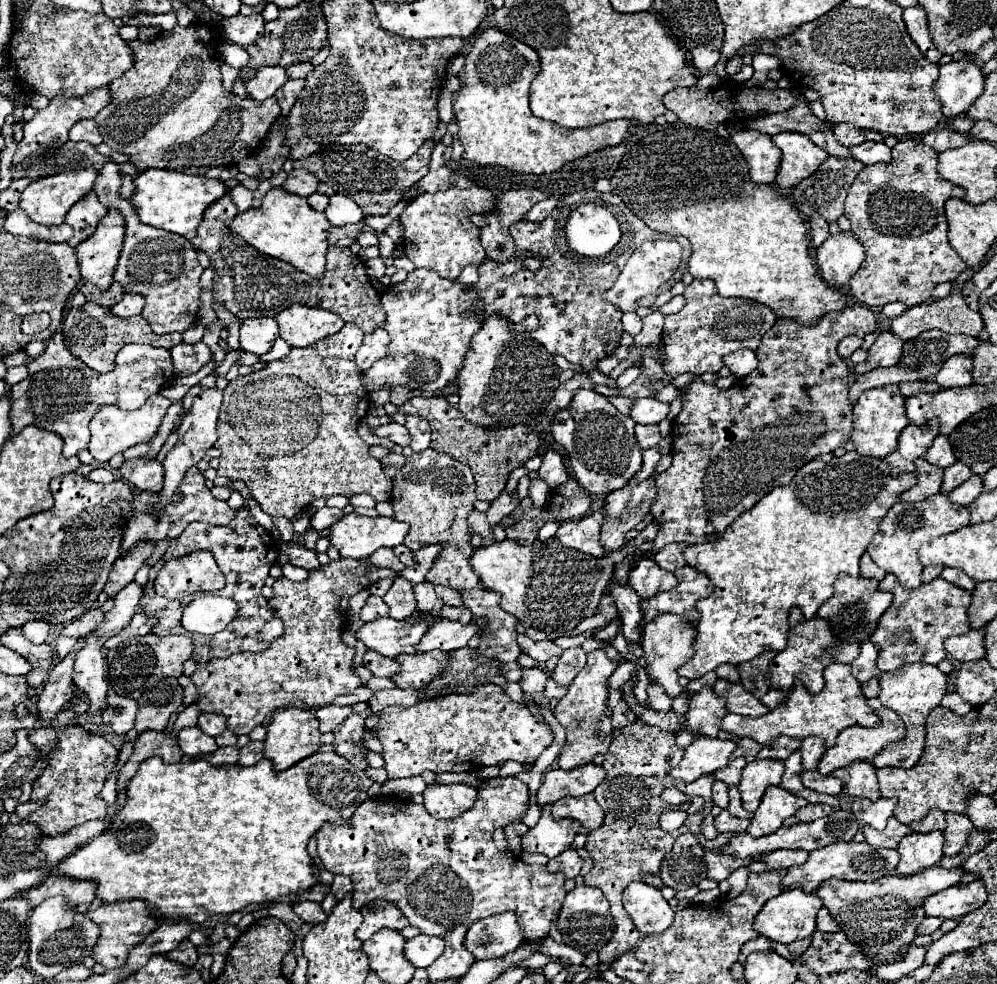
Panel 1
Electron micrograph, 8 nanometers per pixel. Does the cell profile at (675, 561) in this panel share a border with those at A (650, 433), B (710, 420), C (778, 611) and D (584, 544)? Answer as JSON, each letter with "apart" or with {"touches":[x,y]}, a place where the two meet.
{"A":"apart","B":{"touches":[670,543]},"C":{"touches":[684,556]},"D":"apart"}

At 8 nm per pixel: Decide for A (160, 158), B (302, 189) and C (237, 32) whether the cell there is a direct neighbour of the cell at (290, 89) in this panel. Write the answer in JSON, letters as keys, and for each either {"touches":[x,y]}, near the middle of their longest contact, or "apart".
{"A":{"touches":[278,104]},"B":"apart","C":"apart"}

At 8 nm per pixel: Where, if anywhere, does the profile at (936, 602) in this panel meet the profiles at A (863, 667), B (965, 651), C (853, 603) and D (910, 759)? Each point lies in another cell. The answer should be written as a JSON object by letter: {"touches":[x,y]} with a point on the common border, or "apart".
{"A":{"touches":[877,654]},"B":{"touches":[951,636]},"C":{"touches":[885,610]},"D":{"touches":[908,663]}}

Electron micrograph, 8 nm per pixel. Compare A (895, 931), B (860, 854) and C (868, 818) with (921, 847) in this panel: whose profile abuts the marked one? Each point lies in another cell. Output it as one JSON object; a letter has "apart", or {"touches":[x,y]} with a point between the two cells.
{"A":{"touches":[917,872]},"B":{"touches":[898,860]},"C":"apart"}

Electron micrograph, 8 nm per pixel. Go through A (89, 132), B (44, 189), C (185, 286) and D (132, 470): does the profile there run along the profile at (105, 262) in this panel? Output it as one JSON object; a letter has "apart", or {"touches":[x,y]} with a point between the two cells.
{"A":"apart","B":"apart","C":{"touches":[123,238]},"D":"apart"}

